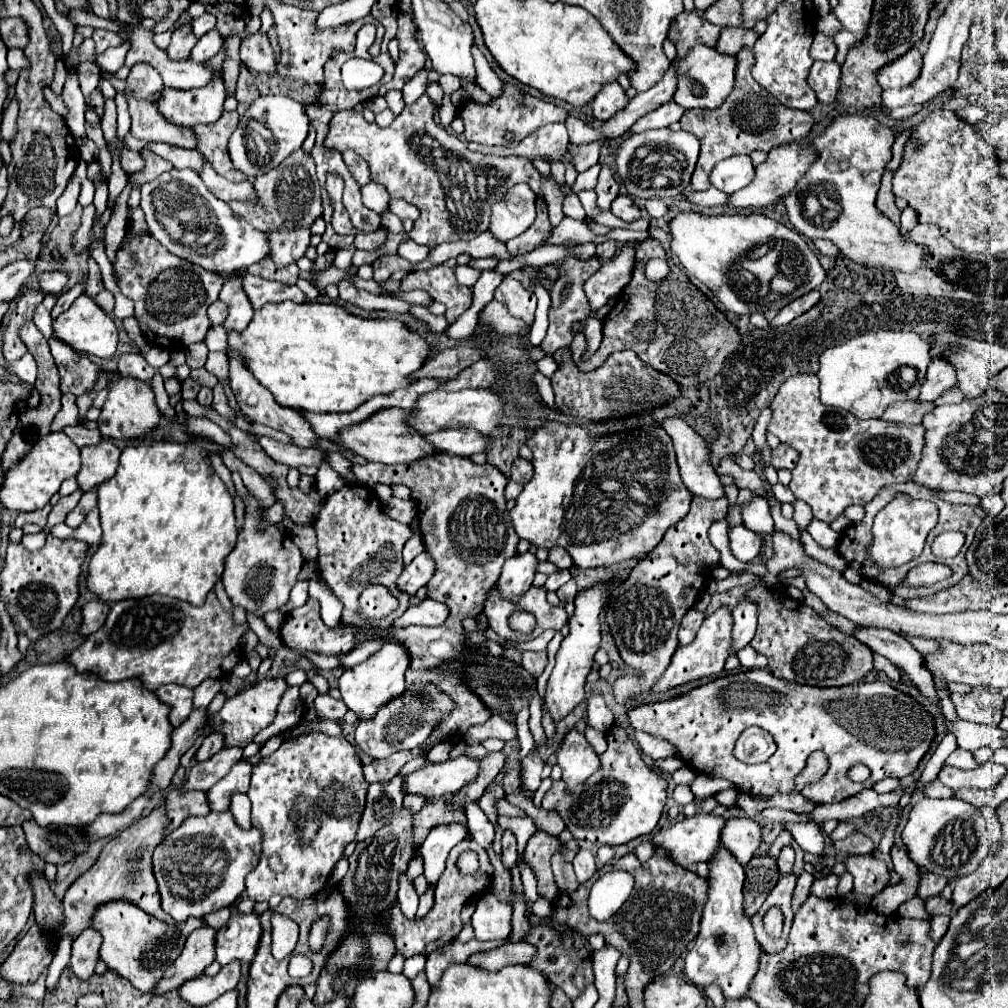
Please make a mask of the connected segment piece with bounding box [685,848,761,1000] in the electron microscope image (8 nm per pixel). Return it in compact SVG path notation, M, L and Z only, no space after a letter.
M721 848L721 854L717 854L717 858L713 858L713 862L711 862L711 872L709 872L709 888L711 890L709 890L709 900L707 900L703 916L701 916L701 930L697 934L693 950L685 958L685 976L699 988L705 988L711 984L719 986L727 1000L747 998L749 986L759 970L759 958L761 958L761 946L753 934L751 920L743 912L743 900L745 900L743 880L745 880L743 866L729 854L729 850Z

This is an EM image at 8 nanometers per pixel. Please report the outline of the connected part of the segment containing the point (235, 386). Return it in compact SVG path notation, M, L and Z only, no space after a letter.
M229 350L229 380L231 380L231 390L237 398L237 404L239 408L253 420L253 422L261 422L261 424L267 424L275 430L281 430L281 432L287 432L291 438L293 438L293 444L297 446L313 446L313 440L317 438L313 432L311 432L311 426L309 422L293 408L285 408L285 406L279 406L273 398L273 394L249 372L249 368L245 366L245 360L241 358L241 354L237 350Z

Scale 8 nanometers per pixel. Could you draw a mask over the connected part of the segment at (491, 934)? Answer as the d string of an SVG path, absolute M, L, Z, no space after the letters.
M485 894L471 916L475 940L503 940L511 932L511 904L499 900L495 894Z

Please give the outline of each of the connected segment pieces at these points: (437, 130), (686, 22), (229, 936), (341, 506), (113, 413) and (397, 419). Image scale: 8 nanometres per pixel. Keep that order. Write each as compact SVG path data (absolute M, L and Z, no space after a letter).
M423 94L415 104L405 106L403 112L395 118L395 122L387 128L379 128L377 124L365 122L363 114L359 112L355 114L353 110L343 110L331 118L323 146L327 150L341 150L341 152L353 150L369 164L371 180L385 186L391 198L403 198L411 202L415 208L419 208L421 214L415 220L415 228L409 232L409 238L429 248L435 248L443 242L453 242L453 240L471 240L473 236L487 230L493 204L501 202L507 190L515 186L517 182L527 182L537 194L544 197L553 224L559 224L563 220L565 216L563 214L563 200L565 200L563 188L567 188L567 184L559 184L551 174L543 178L539 170L523 156L493 156L493 154L471 152L461 138L445 132L445 128L441 128L435 122L435 110L437 110L437 104L427 94Z
M685 10L677 18L673 18L669 28L669 40L675 44L677 54L689 54L689 50L699 44L715 46L719 32L721 28L707 22L697 10Z
M235 912L217 934L215 960L221 966L225 966L233 960L251 962L253 956L257 954L261 934L263 934L261 920L257 918L255 912L251 912L251 914Z
M353 484L353 486L343 486L341 490L325 498L323 508L315 520L315 532L317 532L317 548L319 548L319 556L317 556L319 576L343 602L341 624L349 628L365 627L366 641L372 641L375 637L370 636L369 628L373 624L369 620L363 622L361 618L355 616L359 606L357 598L367 584L385 584L399 599L399 607L391 616L375 622L373 627L376 629L389 628L395 618L399 618L408 608L410 596L397 588L397 578L403 571L401 550L403 544L413 534L411 528L387 516L381 500L371 488Z
M119 372L109 374L109 396L107 402L101 408L101 416L97 420L99 432L107 438L117 440L129 440L129 438L143 438L147 432L155 430L159 424L159 408L155 404L155 394L147 382L141 382L139 378L121 376Z
M389 408L373 414L369 422L361 422L361 426L351 426L349 430L341 430L341 438L337 444L353 450L355 454L363 456L369 462L383 462L383 464L409 464L421 458L429 458L437 454L437 448L409 424L411 412L403 408Z

